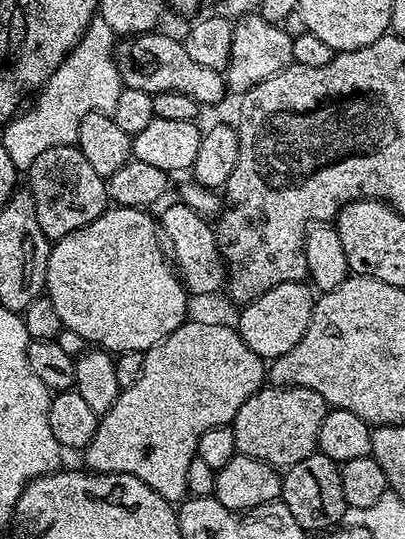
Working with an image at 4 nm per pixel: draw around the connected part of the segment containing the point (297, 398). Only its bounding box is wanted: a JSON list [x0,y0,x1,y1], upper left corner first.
[233,386,328,468]

